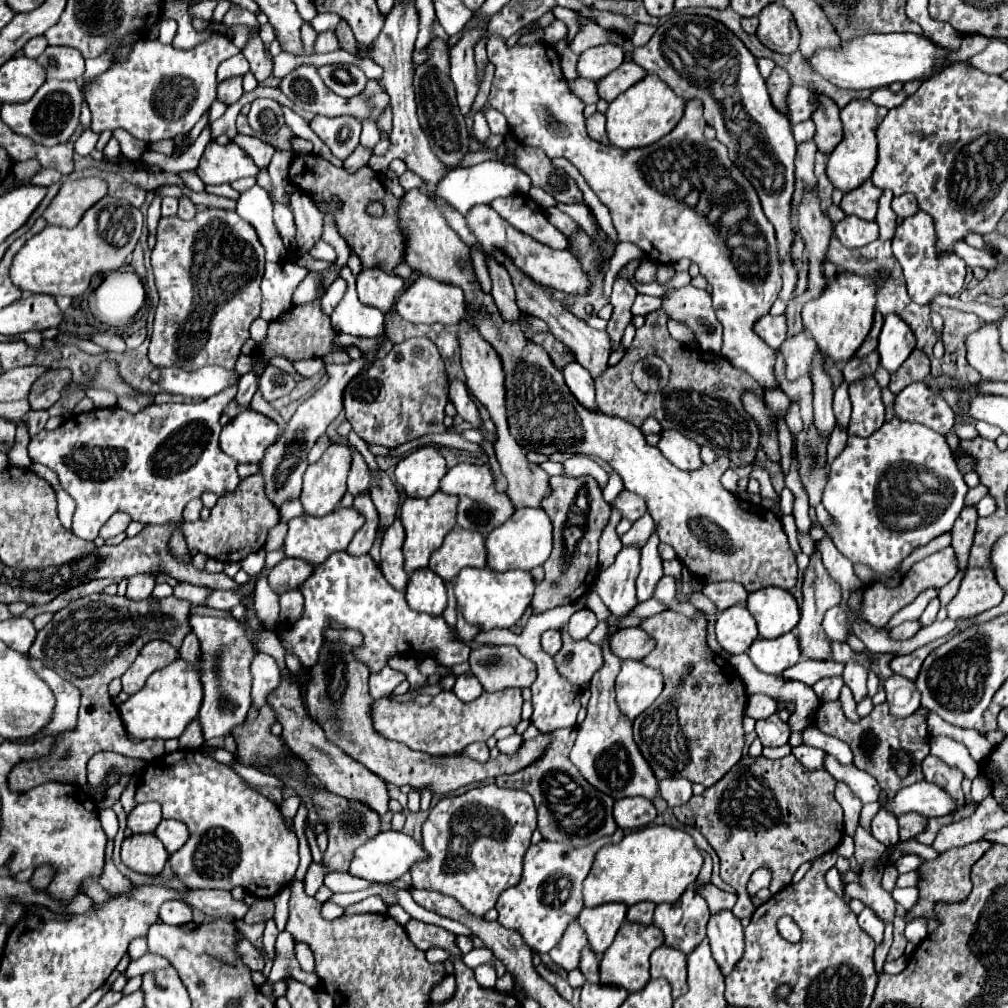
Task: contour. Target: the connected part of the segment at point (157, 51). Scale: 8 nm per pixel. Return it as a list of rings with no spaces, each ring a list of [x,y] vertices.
[[[212,37],[190,51],[174,49],[158,39],[138,41],[126,63],[112,65],[86,85],[86,101],[92,111],[90,129],[96,133],[126,129],[146,143],[188,133],[216,99],[218,65],[236,53],[240,53],[240,49],[236,49],[228,37]]]

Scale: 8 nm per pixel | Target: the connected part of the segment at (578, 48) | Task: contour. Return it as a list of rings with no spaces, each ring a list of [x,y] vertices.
[[[578,12],[575,13],[580,23],[580,28],[582,28],[576,33],[576,37],[574,37],[572,43],[570,43],[570,49],[572,49],[576,55],[584,53],[584,51],[590,49],[590,47],[608,43],[608,35],[606,35],[606,29],[604,29],[604,27],[600,27],[598,23],[583,17]]]

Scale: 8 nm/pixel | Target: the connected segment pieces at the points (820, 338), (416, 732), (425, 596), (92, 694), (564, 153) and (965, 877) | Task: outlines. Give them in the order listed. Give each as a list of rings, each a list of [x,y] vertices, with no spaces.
[[[840,271],[836,281],[830,281],[828,289],[824,289],[818,299],[804,303],[804,329],[812,335],[824,355],[834,359],[836,363],[848,363],[856,355],[856,349],[862,345],[872,327],[872,317],[876,309],[874,303],[874,287],[868,279],[858,277],[850,271]]]
[[[502,689],[500,693],[482,691],[482,695],[470,703],[460,701],[452,691],[442,691],[426,707],[418,707],[414,701],[392,703],[388,697],[382,697],[374,701],[372,717],[376,731],[392,741],[406,741],[404,745],[410,749],[420,749],[428,755],[454,755],[474,741],[488,741],[500,727],[516,727],[522,721],[522,703],[520,689]]]
[[[428,567],[416,569],[408,579],[406,601],[414,611],[442,615],[446,609],[446,585]]]
[[[94,593],[72,601],[68,607],[54,613],[52,621],[38,631],[32,643],[30,655],[40,659],[46,667],[52,667],[60,677],[74,683],[82,693],[82,705],[78,713],[78,725],[74,731],[58,733],[56,743],[46,757],[20,761],[10,775],[8,783],[12,791],[26,791],[46,781],[60,781],[72,785],[86,785],[86,763],[94,753],[114,751],[126,757],[136,757],[144,761],[154,761],[164,755],[164,739],[130,741],[118,707],[108,695],[108,683],[120,677],[136,659],[144,643],[152,639],[170,641],[180,649],[182,639],[188,635],[188,607],[190,601],[178,599],[174,595],[164,599],[146,597],[144,601],[128,601],[128,597]]]
[[[490,37],[486,43],[488,59],[496,67],[492,81],[492,91],[488,105],[500,111],[508,119],[508,127],[520,145],[540,147],[548,157],[566,157],[586,179],[590,189],[598,199],[610,209],[614,227],[618,231],[618,241],[630,241],[638,245],[646,255],[652,255],[654,263],[676,263],[688,257],[700,267],[700,273],[712,287],[712,303],[716,317],[724,327],[724,347],[722,357],[728,359],[736,369],[746,371],[754,381],[764,387],[764,391],[778,389],[780,383],[774,375],[776,351],[760,341],[754,331],[760,315],[768,313],[772,301],[776,301],[782,279],[780,279],[780,259],[778,241],[774,241],[774,225],[764,217],[756,189],[748,179],[736,169],[728,159],[726,147],[720,141],[706,141],[702,131],[706,121],[702,117],[700,99],[686,101],[684,117],[680,123],[660,141],[642,149],[618,149],[602,145],[588,137],[584,127],[584,103],[568,89],[568,83],[560,69],[560,55],[552,45],[514,45],[506,47],[504,39]]]
[[[980,839],[976,843],[970,843],[970,845],[964,845],[964,847],[954,847],[954,849],[948,849],[944,853],[940,853],[940,857],[936,861],[926,861],[922,867],[920,867],[920,873],[922,873],[922,879],[918,883],[918,889],[920,889],[920,899],[918,899],[918,905],[906,915],[906,919],[912,919],[912,917],[928,917],[930,923],[928,923],[928,931],[932,931],[936,927],[936,919],[934,919],[934,913],[932,913],[932,905],[936,901],[962,901],[964,897],[968,897],[970,889],[972,889],[972,883],[970,883],[970,867],[990,849],[990,845],[994,845],[994,841],[988,841],[988,839]]]

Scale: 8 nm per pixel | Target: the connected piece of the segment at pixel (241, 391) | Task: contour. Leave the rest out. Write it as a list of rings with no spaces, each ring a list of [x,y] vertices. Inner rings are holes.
[[[256,361],[252,363],[252,369],[250,369],[248,373],[244,373],[244,375],[240,377],[240,385],[238,385],[238,395],[236,395],[236,401],[238,401],[240,405],[248,405],[248,403],[252,401],[252,397],[254,397],[256,389],[258,389],[260,377],[256,375],[254,367],[256,367]]]

